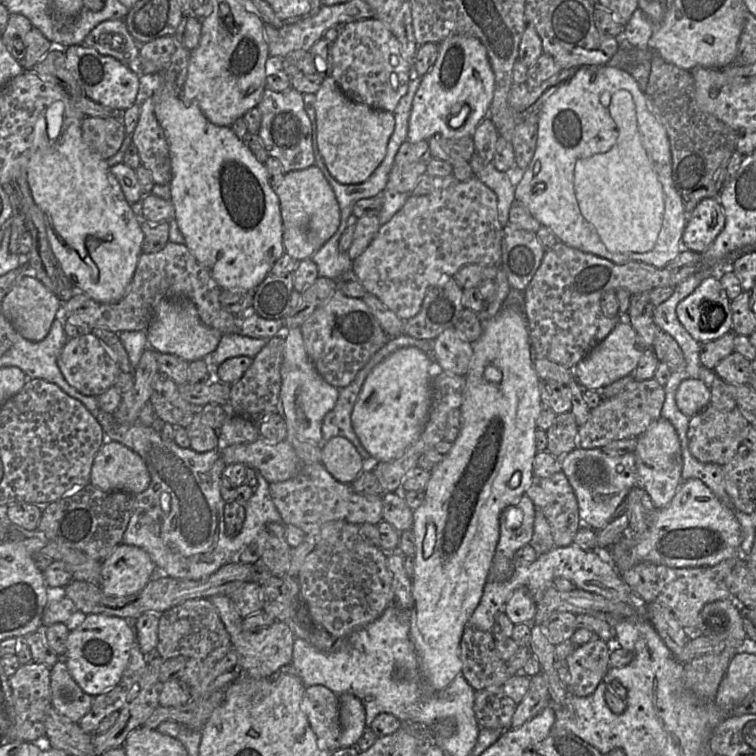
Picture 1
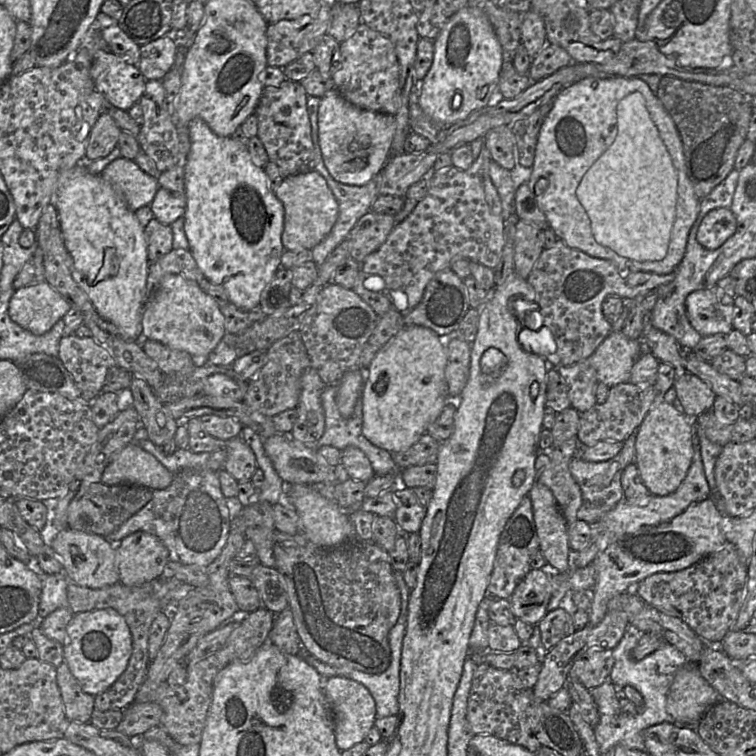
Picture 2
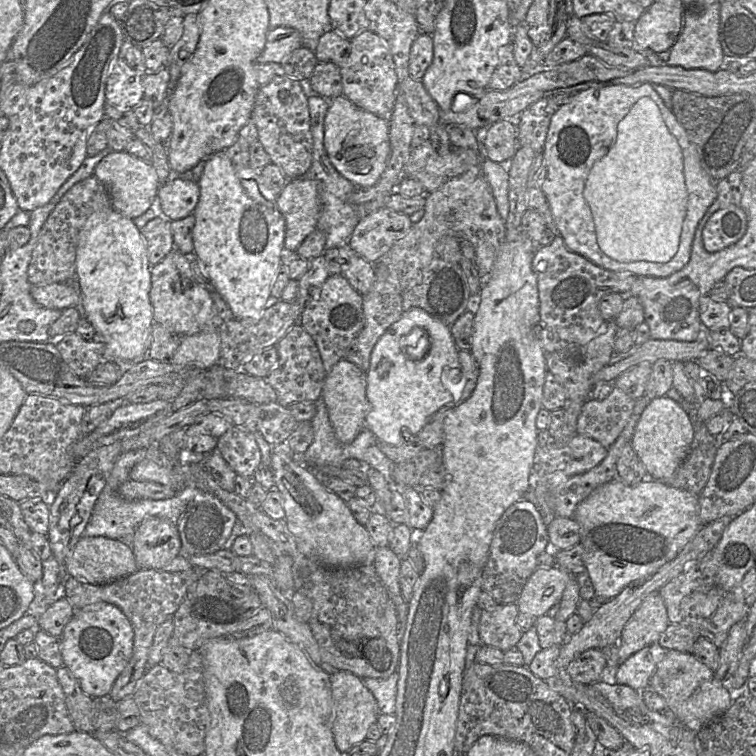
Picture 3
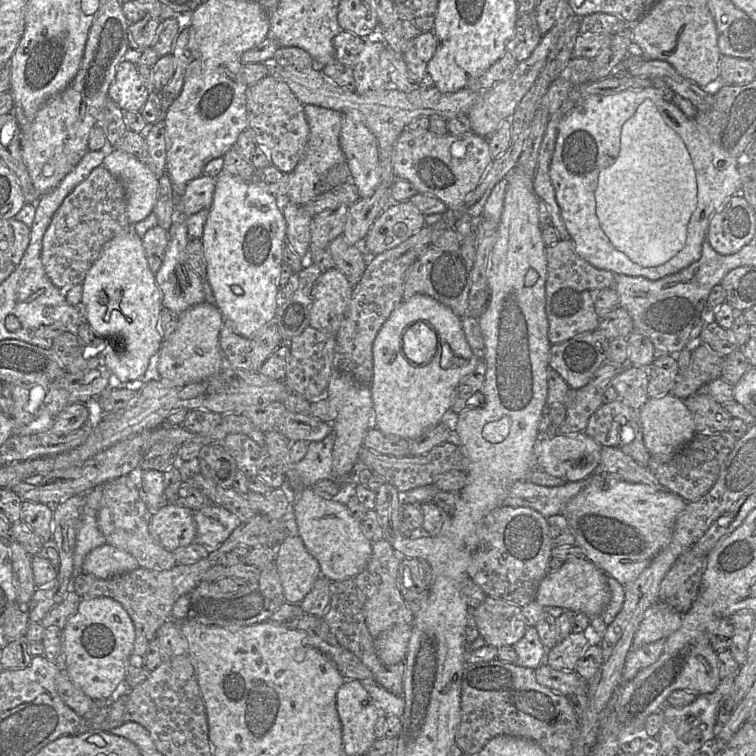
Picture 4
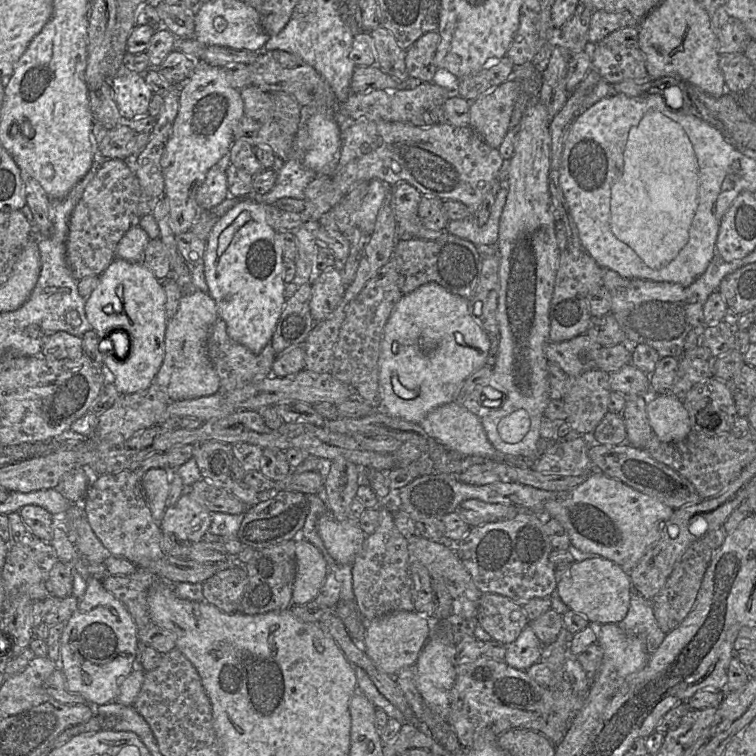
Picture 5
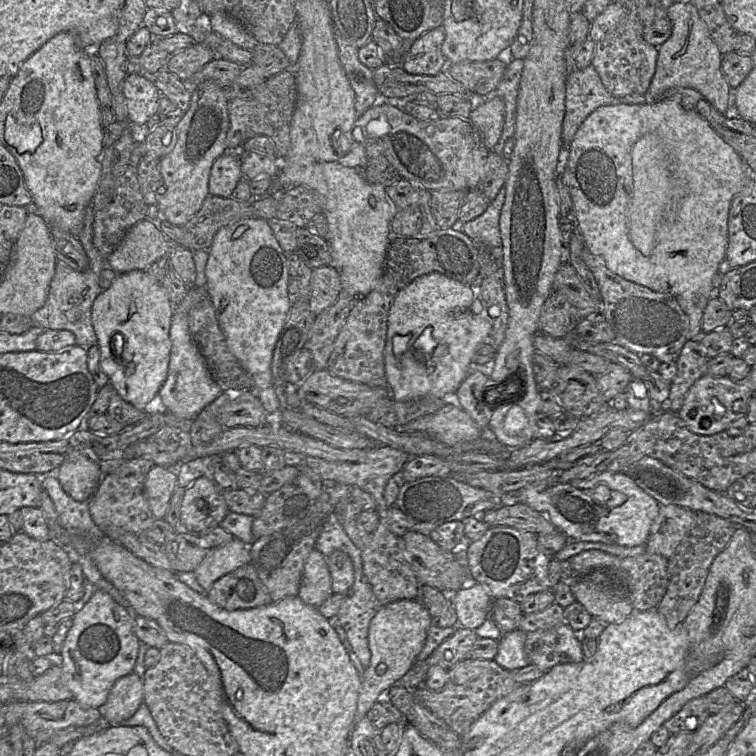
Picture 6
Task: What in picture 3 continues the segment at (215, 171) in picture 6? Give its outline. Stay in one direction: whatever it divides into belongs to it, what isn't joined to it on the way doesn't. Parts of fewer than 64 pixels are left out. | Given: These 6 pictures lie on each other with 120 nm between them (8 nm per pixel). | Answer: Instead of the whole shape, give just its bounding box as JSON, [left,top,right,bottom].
[157,176,199,221]

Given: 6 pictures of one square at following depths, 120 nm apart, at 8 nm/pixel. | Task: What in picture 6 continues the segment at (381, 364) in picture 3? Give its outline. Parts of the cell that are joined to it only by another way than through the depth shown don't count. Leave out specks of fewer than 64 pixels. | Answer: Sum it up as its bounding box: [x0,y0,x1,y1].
[384,272,492,401]

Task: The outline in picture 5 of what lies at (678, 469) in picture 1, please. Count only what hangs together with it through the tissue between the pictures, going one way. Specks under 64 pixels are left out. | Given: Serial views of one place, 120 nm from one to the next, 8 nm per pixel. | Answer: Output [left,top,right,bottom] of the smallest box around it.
[646,393,691,442]

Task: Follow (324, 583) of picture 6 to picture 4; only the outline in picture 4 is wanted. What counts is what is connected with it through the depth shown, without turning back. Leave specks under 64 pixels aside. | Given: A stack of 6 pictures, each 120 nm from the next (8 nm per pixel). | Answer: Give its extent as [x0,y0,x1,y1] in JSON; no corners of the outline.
[274,535,321,604]

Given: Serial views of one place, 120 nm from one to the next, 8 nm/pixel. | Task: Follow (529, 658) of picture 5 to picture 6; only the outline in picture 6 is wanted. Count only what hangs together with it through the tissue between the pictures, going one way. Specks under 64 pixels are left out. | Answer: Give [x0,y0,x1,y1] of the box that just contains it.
[494,629,530,671]

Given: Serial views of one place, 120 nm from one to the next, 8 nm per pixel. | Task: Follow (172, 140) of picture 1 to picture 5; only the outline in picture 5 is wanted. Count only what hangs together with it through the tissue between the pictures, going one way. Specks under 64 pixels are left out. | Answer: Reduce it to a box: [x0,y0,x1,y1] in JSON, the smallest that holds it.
[203,197,286,354]

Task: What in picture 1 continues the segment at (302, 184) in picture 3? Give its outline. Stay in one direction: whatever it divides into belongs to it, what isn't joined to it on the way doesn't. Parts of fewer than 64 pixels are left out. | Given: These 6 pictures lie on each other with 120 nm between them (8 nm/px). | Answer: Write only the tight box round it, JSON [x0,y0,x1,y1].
[275,165,340,262]

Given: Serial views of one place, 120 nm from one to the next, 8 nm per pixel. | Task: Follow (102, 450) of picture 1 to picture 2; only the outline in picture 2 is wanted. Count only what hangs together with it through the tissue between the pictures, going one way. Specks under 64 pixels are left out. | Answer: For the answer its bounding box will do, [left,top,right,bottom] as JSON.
[101,443,173,490]

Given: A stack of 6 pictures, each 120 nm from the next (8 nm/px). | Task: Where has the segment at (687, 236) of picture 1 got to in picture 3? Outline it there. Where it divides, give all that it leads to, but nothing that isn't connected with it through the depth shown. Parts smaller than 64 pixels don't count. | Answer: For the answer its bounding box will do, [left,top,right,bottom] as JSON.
[702,205,747,253]

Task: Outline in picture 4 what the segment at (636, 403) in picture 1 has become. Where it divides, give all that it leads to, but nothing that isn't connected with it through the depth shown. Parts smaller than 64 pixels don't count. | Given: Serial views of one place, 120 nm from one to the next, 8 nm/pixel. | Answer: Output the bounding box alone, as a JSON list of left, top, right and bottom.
[584,398,629,447]

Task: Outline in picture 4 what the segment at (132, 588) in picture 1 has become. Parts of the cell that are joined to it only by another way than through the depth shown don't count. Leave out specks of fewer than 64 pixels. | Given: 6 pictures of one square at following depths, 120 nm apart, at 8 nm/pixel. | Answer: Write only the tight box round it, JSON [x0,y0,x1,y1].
[149,502,196,552]

